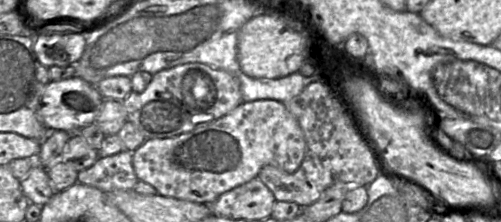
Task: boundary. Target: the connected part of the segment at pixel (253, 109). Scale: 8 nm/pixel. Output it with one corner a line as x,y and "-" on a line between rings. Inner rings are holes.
256,100
243,102
227,115
201,124
190,132
171,138
146,140
132,153
132,163
138,180
153,186
158,194
211,204
223,193
257,178
260,170
266,165
294,173
304,160
305,148
303,131
284,103
275,100

